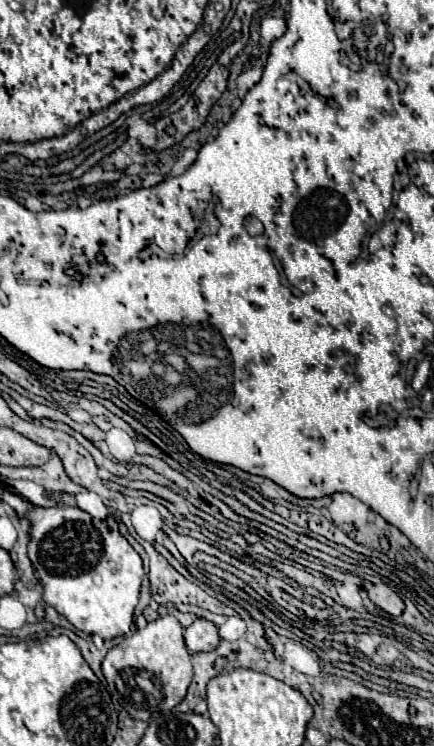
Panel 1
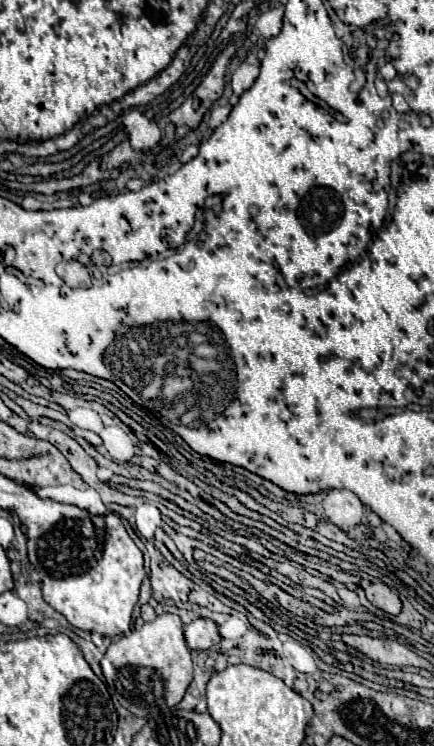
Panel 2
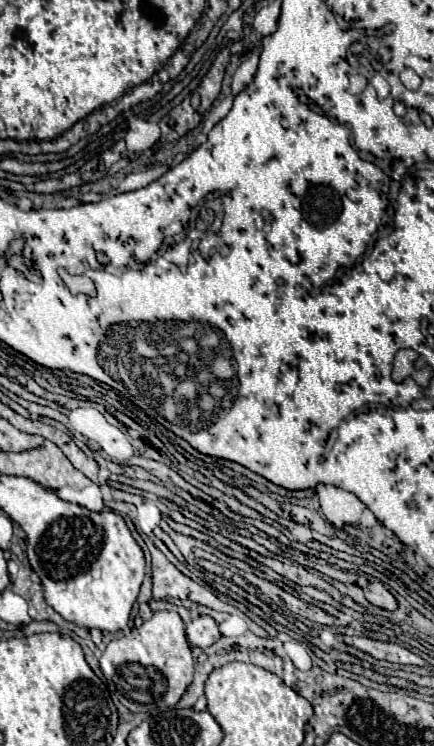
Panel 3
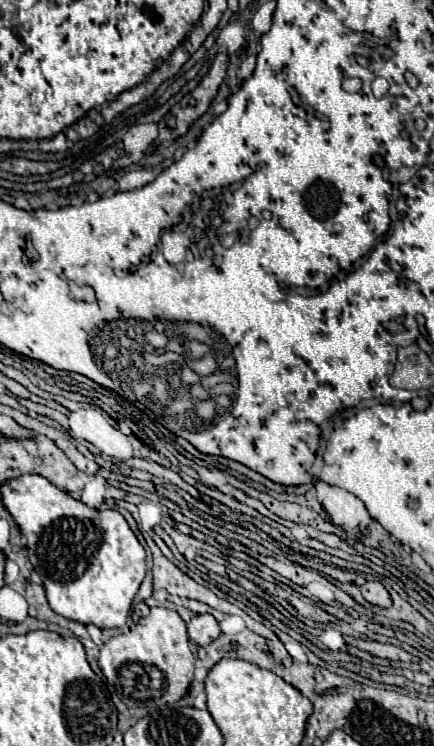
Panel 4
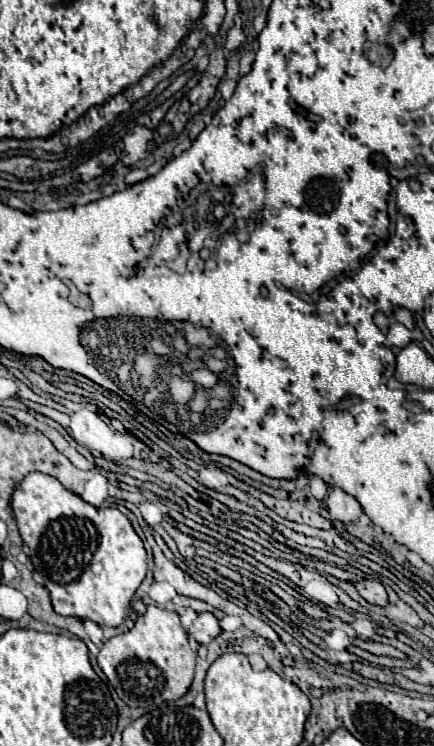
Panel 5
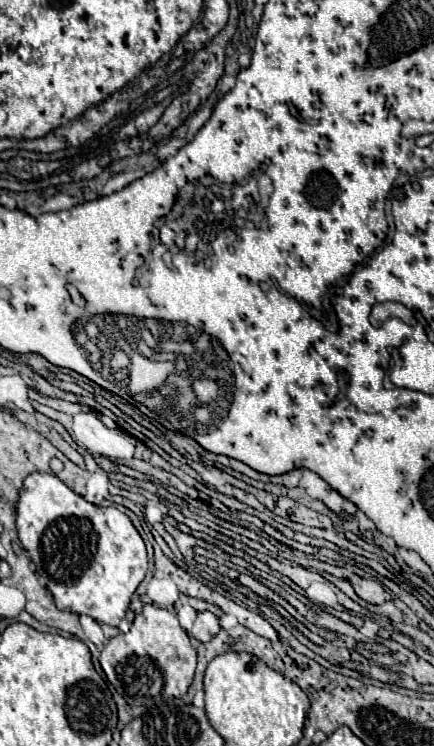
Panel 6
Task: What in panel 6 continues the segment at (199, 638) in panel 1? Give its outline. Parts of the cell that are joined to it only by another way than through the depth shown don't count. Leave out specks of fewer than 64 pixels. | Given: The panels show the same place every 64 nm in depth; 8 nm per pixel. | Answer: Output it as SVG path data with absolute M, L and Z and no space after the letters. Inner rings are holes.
M200 612L190 630L190 634L200 642L208 642L210 638L216 636L216 632L220 632L220 624L212 612Z

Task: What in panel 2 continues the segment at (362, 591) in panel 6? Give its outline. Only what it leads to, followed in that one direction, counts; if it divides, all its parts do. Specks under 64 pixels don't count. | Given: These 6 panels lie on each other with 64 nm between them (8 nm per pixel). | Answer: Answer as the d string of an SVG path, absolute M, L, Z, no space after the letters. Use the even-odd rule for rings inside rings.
M360 580L360 586L366 592L366 598L380 610L388 614L398 614L402 608L400 598L382 582L382 580Z

